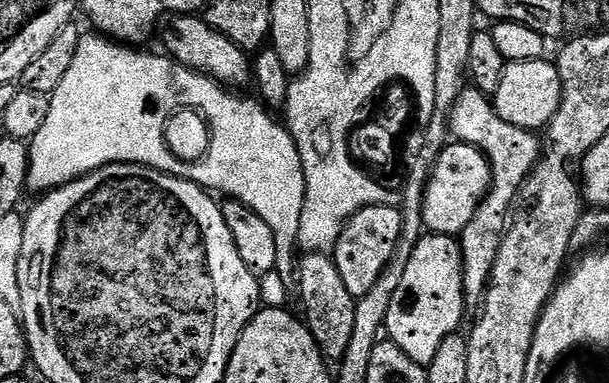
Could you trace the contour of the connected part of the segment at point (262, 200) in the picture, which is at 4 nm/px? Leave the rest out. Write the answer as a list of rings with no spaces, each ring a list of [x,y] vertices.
[[[92,35],[96,37],[81,36],[78,43],[78,52],[74,55],[74,60],[70,66],[70,71],[58,83],[58,87],[50,94],[50,115],[46,115],[46,123],[42,123],[42,131],[34,135],[28,150],[28,184],[27,188],[40,189],[39,191],[51,191],[57,189],[59,185],[65,185],[71,181],[77,181],[79,177],[85,177],[87,173],[98,171],[107,165],[148,165],[152,169],[157,169],[163,173],[169,173],[172,177],[181,177],[183,181],[192,181],[205,191],[221,195],[225,198],[240,201],[246,207],[250,207],[258,215],[262,215],[262,220],[274,231],[277,244],[277,258],[275,260],[275,272],[280,275],[282,283],[289,287],[297,286],[299,279],[298,251],[293,245],[296,242],[296,228],[302,221],[302,207],[304,206],[304,192],[306,183],[304,182],[304,172],[302,163],[298,155],[298,147],[292,134],[288,132],[283,124],[275,121],[277,119],[259,100],[251,101],[248,97],[231,97],[229,90],[221,85],[219,81],[213,81],[211,77],[197,73],[194,69],[188,69],[181,65],[179,61],[168,55],[155,57],[152,53],[140,53],[139,48],[129,47],[124,43],[117,43],[103,35]]]

